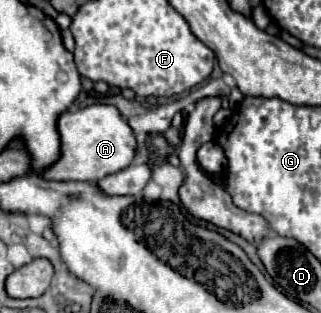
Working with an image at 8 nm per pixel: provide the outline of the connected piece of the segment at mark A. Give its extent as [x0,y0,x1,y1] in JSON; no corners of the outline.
[44,104,138,182]

